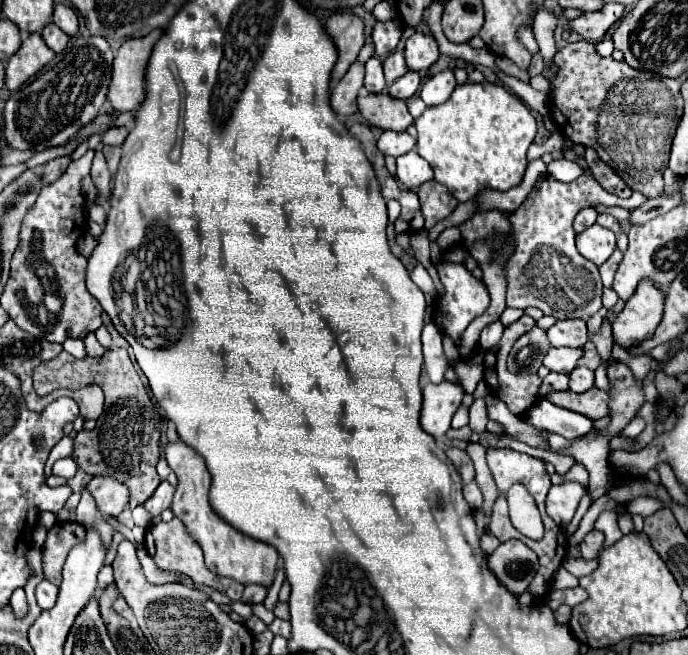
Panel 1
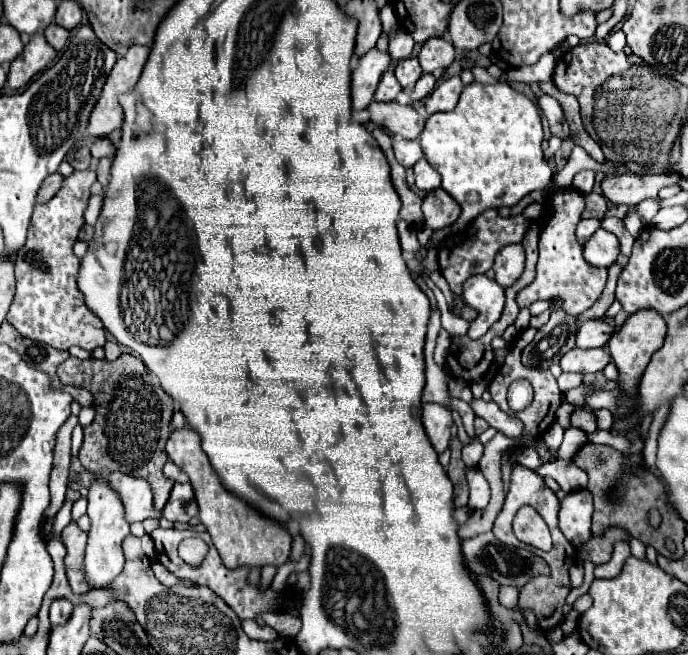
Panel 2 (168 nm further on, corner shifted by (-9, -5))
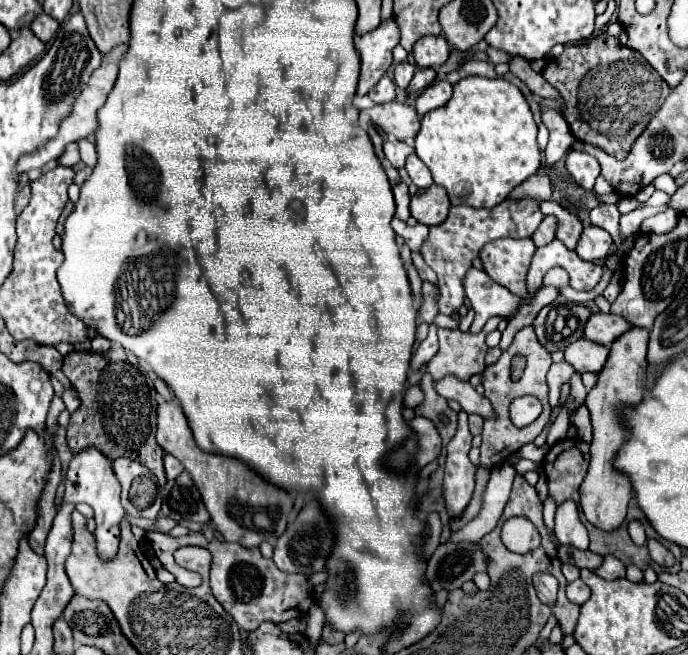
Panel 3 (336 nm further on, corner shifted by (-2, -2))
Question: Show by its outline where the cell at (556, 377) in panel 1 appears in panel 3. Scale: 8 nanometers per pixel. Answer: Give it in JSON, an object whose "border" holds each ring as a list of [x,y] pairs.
{"border":[[[566,361],[552,363],[552,367],[548,371],[549,403],[552,410],[558,405],[560,387],[564,383],[568,383],[572,373],[574,373],[574,367],[570,363],[566,363]]]}

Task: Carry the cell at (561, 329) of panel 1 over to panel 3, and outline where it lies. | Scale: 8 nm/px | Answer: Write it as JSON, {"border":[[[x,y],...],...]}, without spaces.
{"border":[[[594,313],[586,323],[584,337],[594,341],[594,343],[600,343],[600,345],[610,345],[610,343],[614,343],[618,339],[618,335],[630,331],[630,327],[632,325],[620,315]]]}

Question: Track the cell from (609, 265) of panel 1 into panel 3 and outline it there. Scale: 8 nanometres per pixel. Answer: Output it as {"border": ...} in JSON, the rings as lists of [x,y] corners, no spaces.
{"border":[[[598,205],[596,209],[590,211],[590,223],[596,225],[596,227],[606,229],[612,235],[612,239],[618,245],[622,245],[624,239],[618,233],[618,219],[620,219],[620,213],[618,213],[616,205]]]}

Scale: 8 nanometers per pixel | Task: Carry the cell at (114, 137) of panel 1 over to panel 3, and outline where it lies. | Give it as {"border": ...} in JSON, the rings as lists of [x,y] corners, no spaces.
{"border":[[[68,143],[68,147],[64,147],[64,153],[58,157],[58,163],[66,165],[66,167],[74,167],[78,161],[80,161],[78,145],[76,143]]]}

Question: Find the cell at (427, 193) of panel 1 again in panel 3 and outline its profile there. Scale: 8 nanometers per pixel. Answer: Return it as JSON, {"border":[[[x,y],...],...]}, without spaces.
{"border":[[[430,185],[428,189],[424,189],[424,193],[414,195],[410,203],[412,217],[428,227],[442,223],[448,215],[448,209],[450,209],[450,201],[444,187],[440,185]]]}

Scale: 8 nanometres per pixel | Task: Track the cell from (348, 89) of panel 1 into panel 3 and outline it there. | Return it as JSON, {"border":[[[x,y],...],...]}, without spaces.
{"border":[[[394,19],[382,21],[366,35],[354,35],[354,43],[362,59],[358,95],[366,95],[378,83],[378,79],[386,75],[392,65],[392,49],[398,45],[398,41],[400,29]]]}

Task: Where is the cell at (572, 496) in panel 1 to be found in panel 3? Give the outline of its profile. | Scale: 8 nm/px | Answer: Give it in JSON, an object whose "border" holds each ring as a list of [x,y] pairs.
{"border":[[[564,501],[556,509],[554,535],[562,545],[572,545],[582,551],[588,549],[588,531],[578,517],[578,509],[576,509],[574,501]]]}

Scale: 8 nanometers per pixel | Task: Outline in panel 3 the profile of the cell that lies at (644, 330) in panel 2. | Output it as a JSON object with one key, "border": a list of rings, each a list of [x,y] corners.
{"border":[[[632,327],[624,335],[620,335],[612,347],[610,357],[598,375],[598,383],[586,397],[586,407],[592,417],[592,429],[594,439],[590,445],[590,469],[588,475],[580,487],[580,507],[586,519],[602,529],[602,531],[614,531],[618,529],[626,519],[628,501],[632,497],[632,485],[628,483],[628,477],[618,473],[614,469],[614,457],[624,443],[626,427],[622,427],[618,409],[620,405],[638,405],[646,391],[646,345],[648,345],[648,331],[640,327]]]}

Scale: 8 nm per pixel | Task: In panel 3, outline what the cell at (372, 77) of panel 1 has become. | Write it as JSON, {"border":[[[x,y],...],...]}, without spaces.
{"border":[[[384,75],[376,87],[368,93],[368,97],[374,101],[374,103],[388,103],[396,97],[396,85],[392,83],[392,79],[388,75]]]}

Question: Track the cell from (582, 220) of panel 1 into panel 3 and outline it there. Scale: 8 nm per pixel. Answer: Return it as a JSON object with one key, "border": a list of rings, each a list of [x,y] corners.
{"border":[[[544,201],[540,205],[544,215],[554,215],[558,219],[558,227],[556,227],[556,239],[560,239],[568,249],[574,249],[580,233],[582,233],[582,223],[576,215],[572,215],[570,211],[566,211],[564,207],[560,207],[554,201]]]}

